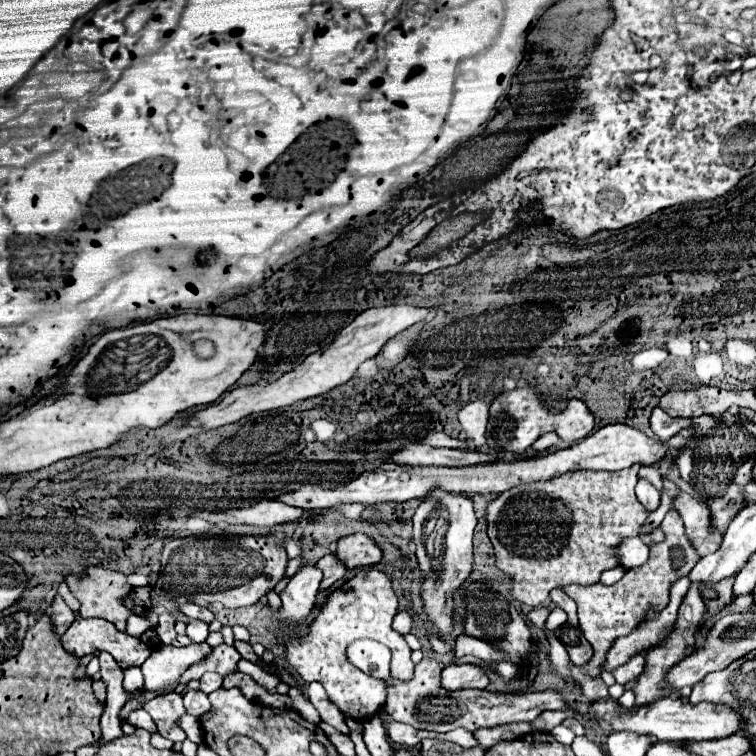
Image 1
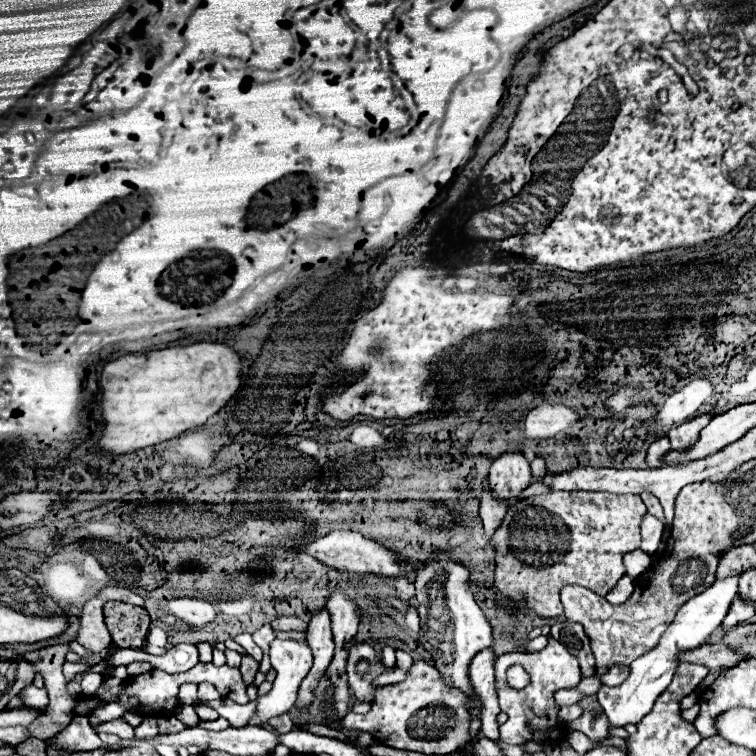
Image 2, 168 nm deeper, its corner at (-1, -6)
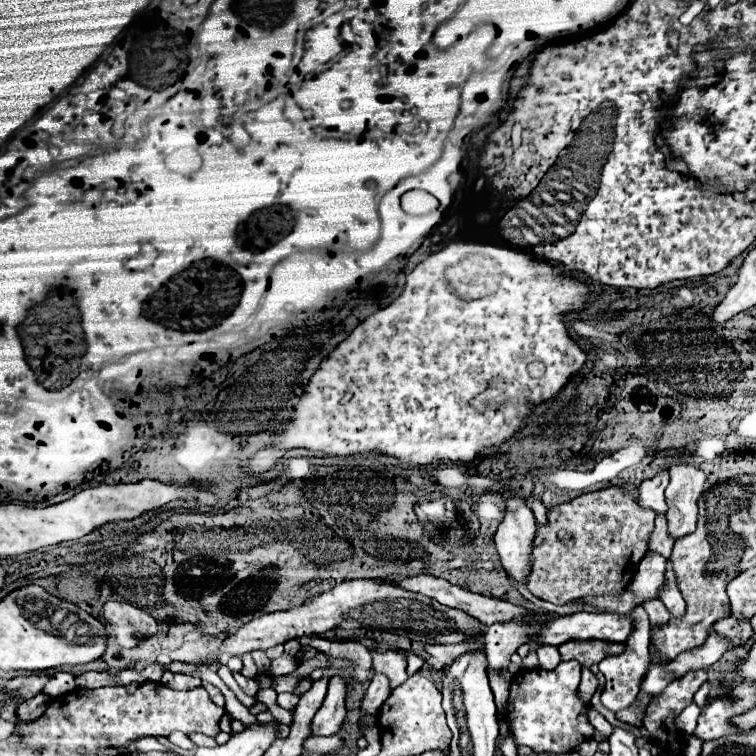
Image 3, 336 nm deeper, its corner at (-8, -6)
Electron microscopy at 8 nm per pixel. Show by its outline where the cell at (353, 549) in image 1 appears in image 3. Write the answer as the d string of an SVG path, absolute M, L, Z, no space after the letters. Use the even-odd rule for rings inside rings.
M347 668L341 670L341 676L335 676L329 682L329 692L311 722L311 736L333 736L337 734L343 718L345 718L345 678Z

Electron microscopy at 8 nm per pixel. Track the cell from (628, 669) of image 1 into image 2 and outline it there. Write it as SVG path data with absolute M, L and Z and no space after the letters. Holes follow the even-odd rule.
M614 664L614 668L608 668L608 672L600 678L606 686L616 686L624 682L624 676L628 676L628 666L622 664Z

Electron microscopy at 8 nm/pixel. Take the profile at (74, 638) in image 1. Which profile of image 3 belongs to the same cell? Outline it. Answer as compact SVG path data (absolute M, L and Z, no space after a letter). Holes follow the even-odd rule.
M39 693L33 698L21 703L16 711L17 719L30 721L36 720L45 713L47 704L49 702L49 696Z

